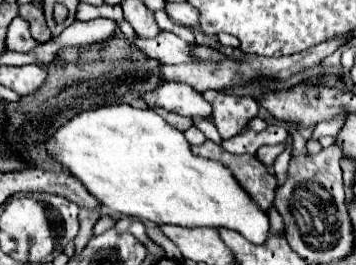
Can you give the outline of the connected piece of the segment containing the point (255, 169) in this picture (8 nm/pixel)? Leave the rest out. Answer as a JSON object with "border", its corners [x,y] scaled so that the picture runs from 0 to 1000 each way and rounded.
{"border":[[[576,532],[570,547],[537,555],[548,585],[615,608],[638,638],[649,638],[666,691],[699,728],[699,743],[744,796],[756,804],[767,774],[767,728],[778,675],[750,645],[750,630],[716,592],[716,585],[654,585],[632,570],[621,547],[604,547],[593,532]]]}

